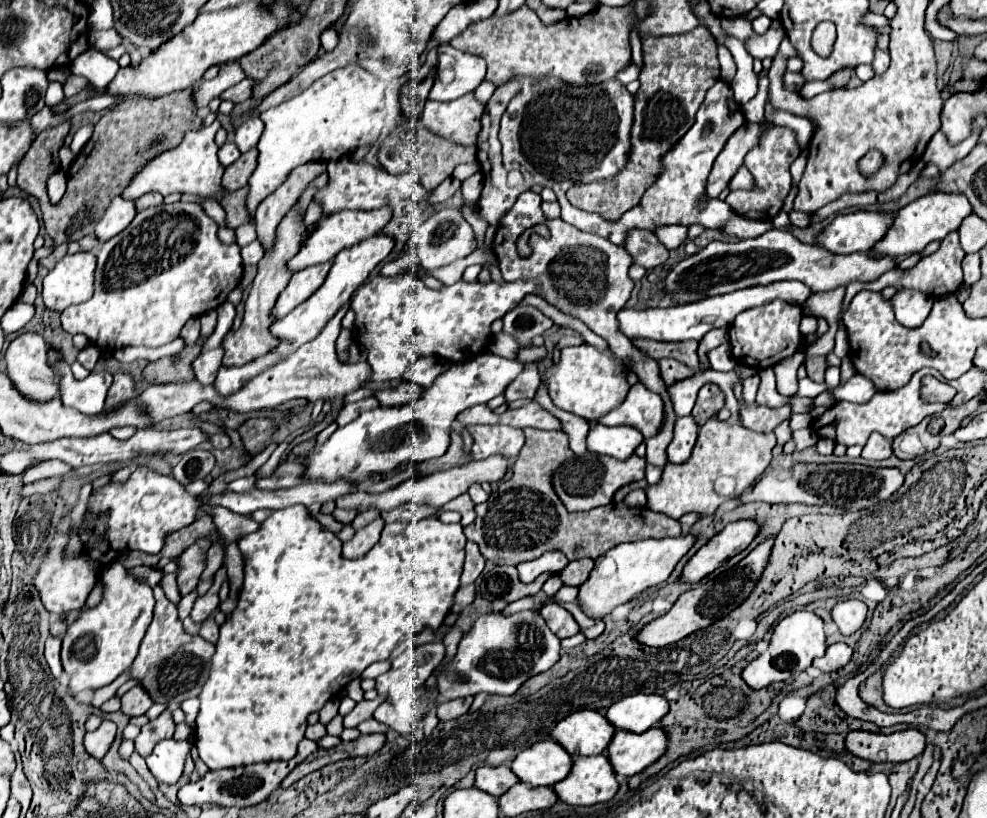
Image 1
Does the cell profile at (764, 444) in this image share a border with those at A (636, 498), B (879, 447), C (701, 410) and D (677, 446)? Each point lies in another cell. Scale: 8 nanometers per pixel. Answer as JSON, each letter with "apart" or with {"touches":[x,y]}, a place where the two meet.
{"A":{"touches":[646,498]},"B":"apart","C":{"touches":[707,421]},"D":{"touches":[690,453]}}

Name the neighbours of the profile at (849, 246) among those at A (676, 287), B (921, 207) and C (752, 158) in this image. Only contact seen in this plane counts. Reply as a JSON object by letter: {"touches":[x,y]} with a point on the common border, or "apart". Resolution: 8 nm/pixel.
{"A":{"touches":[840,253]},"B":{"touches":[884,235]},"C":"apart"}

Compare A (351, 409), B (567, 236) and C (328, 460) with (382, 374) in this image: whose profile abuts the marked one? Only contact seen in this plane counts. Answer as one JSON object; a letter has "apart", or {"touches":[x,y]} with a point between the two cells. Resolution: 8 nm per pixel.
{"A":"apart","B":{"touches":[525,280]},"C":{"touches":[468,358]}}

